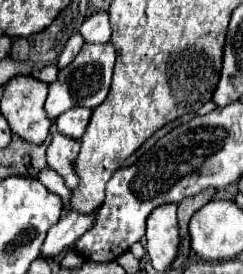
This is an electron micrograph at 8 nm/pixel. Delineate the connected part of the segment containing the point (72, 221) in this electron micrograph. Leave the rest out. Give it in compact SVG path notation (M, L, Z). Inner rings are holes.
M69 210L65 216L61 216L61 220L47 232L47 238L41 246L41 256L55 258L65 248L71 248L87 232L91 218L95 218L95 212L93 214L79 214L79 212Z

